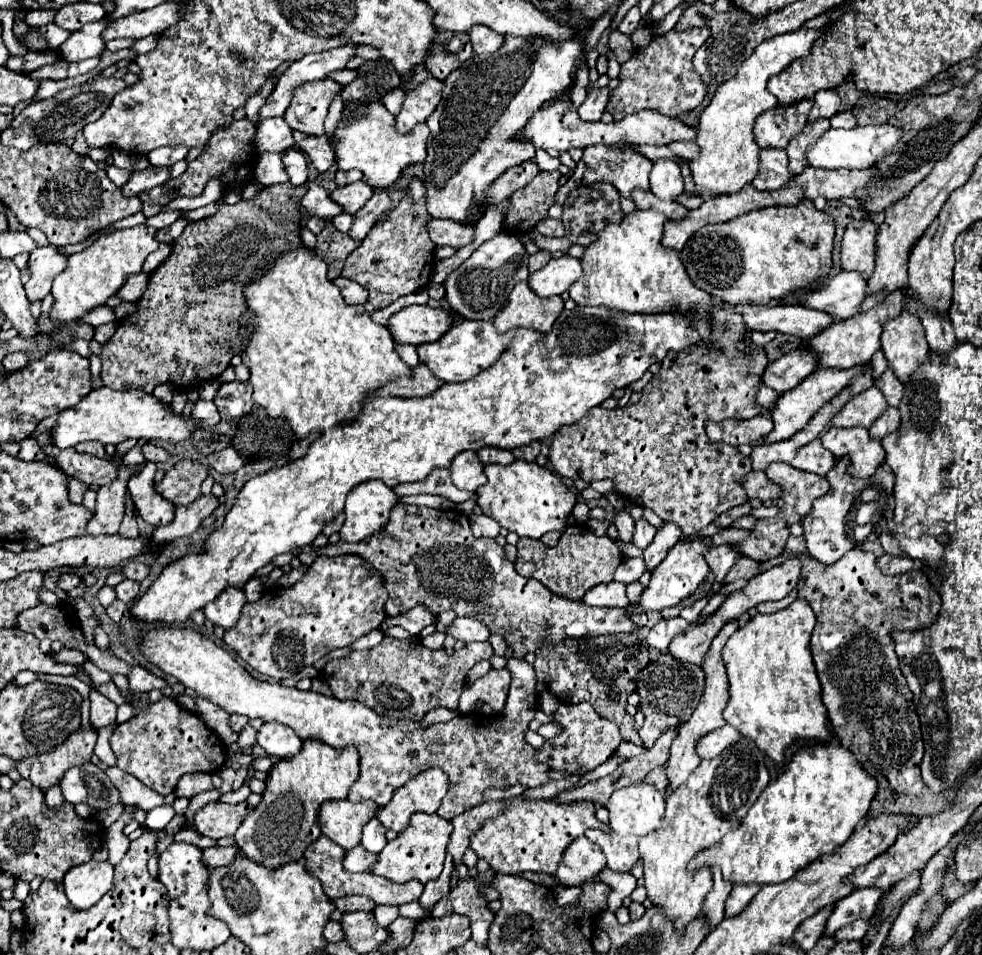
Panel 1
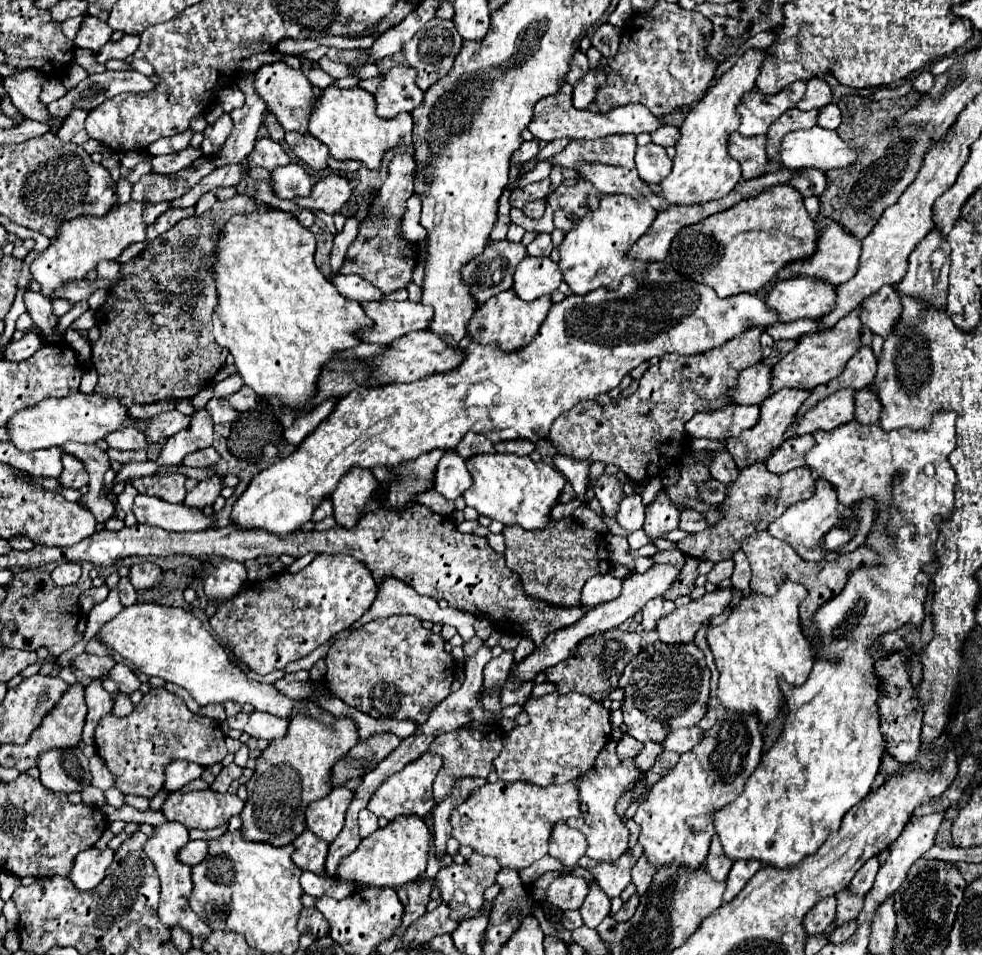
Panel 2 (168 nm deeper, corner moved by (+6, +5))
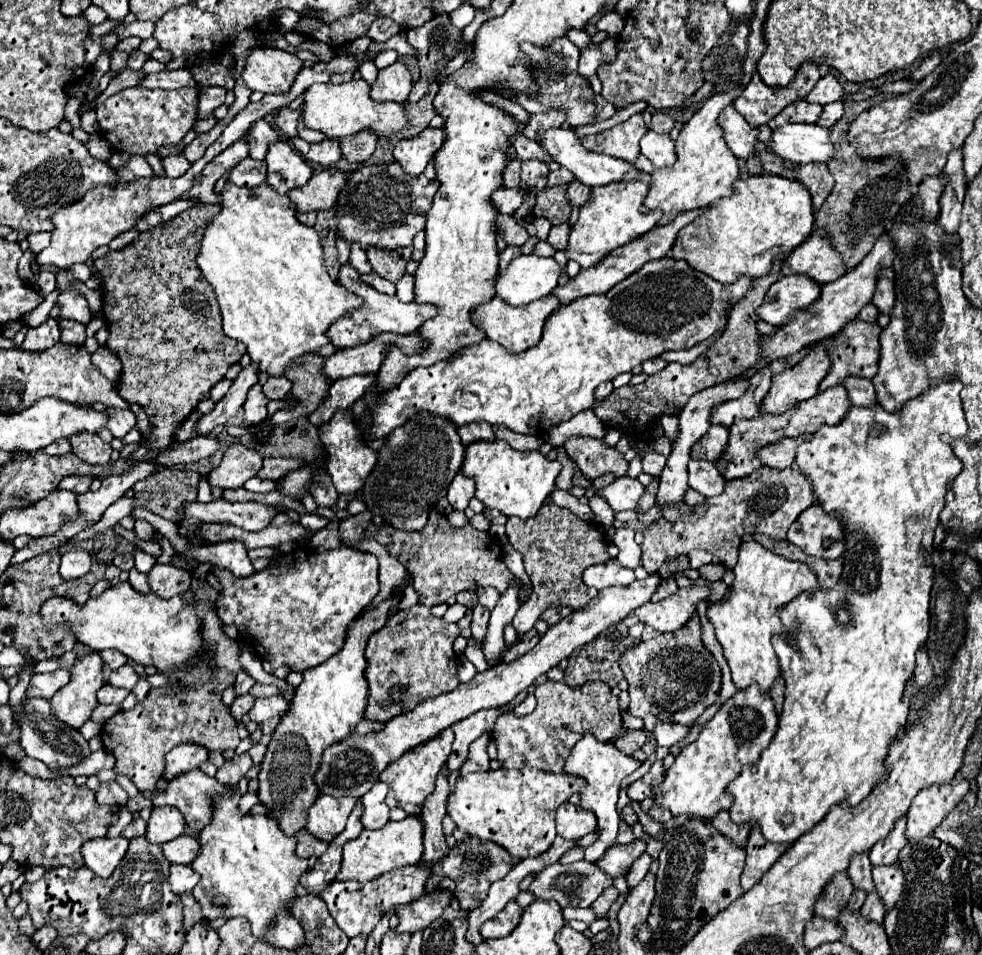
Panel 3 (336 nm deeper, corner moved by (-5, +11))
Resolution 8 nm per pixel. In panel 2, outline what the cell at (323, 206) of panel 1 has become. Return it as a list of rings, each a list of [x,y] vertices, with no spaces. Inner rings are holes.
[[[289,163],[271,171],[271,189],[279,199],[295,199],[309,195],[313,187],[311,175],[297,163]]]

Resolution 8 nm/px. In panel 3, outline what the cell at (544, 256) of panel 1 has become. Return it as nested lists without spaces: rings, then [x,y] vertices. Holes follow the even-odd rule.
[[[564,223],[564,225],[556,225],[556,227],[552,227],[552,229],[550,229],[550,235],[548,235],[546,243],[548,243],[548,245],[552,245],[554,249],[566,249],[568,233],[570,233],[568,223]]]

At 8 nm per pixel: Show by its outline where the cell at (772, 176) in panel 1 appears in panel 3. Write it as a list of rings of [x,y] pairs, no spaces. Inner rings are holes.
[[[732,105],[722,111],[720,125],[724,129],[724,139],[736,157],[748,159],[756,155],[756,143],[760,131],[748,127],[744,117]]]

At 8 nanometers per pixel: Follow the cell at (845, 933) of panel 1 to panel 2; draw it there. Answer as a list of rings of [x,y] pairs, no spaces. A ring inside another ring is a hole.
[[[847,889],[839,891],[839,895],[837,895],[837,919],[835,919],[835,923],[841,925],[841,923],[845,923],[849,919],[855,919],[861,909],[863,909],[863,897],[853,895]]]

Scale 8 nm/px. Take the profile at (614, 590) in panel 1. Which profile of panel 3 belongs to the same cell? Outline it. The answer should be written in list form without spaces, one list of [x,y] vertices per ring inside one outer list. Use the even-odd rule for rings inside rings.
[[[610,559],[608,563],[600,563],[600,565],[592,565],[584,571],[584,583],[588,587],[594,587],[598,591],[614,587],[614,585],[628,585],[632,583],[634,571],[622,567],[616,559]]]

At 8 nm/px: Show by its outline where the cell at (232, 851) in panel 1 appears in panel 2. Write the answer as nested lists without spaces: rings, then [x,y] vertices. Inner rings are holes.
[[[189,841],[185,847],[181,847],[181,851],[177,853],[177,859],[181,859],[181,863],[193,867],[193,865],[201,863],[201,859],[205,859],[205,851],[207,851],[205,841]]]

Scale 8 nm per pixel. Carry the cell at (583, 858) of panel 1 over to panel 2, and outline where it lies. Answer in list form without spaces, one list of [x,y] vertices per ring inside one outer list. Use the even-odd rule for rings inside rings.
[[[565,821],[557,823],[549,839],[549,855],[559,859],[565,867],[575,867],[579,857],[585,855],[587,839],[581,831],[571,829]]]

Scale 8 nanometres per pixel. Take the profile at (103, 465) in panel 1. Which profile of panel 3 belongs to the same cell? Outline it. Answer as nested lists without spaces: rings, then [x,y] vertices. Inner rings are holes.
[[[70,475],[70,477],[64,477],[64,481],[60,481],[60,489],[66,489],[66,491],[72,491],[72,493],[86,493],[90,489],[90,483],[92,483],[94,477],[88,477],[88,475]]]

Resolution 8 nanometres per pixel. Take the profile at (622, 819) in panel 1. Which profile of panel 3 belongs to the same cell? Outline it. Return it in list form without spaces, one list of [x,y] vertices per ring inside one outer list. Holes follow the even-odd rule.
[[[584,735],[572,749],[570,757],[566,759],[566,773],[570,775],[578,775],[582,777],[588,787],[582,791],[582,803],[580,807],[582,809],[588,809],[592,811],[596,817],[598,817],[598,831],[608,831],[608,837],[598,837],[586,851],[584,851],[584,859],[586,861],[596,861],[602,857],[602,853],[606,853],[612,845],[616,845],[616,839],[618,839],[618,831],[620,831],[620,823],[622,823],[622,817],[616,809],[616,803],[618,803],[618,793],[620,793],[620,785],[622,785],[622,779],[630,773],[634,773],[636,769],[640,767],[640,761],[636,761],[634,757],[628,757],[624,755],[622,751],[618,751],[610,741],[608,743],[598,743],[592,735]]]

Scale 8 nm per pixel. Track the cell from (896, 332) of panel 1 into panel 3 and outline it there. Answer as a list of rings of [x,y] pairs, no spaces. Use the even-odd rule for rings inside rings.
[[[884,269],[878,277],[878,283],[876,283],[876,293],[874,293],[874,299],[872,303],[876,305],[876,309],[884,315],[890,315],[892,311],[892,305],[896,303],[896,293],[894,293],[894,273],[892,269]]]

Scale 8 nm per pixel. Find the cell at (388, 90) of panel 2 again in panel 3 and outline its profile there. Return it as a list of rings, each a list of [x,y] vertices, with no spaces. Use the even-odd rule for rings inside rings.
[[[396,61],[378,73],[370,97],[378,103],[388,103],[388,101],[406,103],[410,91],[412,91],[412,73],[402,61]]]

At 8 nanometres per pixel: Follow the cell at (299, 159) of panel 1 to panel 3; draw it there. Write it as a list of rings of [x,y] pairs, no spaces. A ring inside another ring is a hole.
[[[260,119],[256,121],[250,131],[248,131],[248,143],[250,143],[250,157],[254,157],[256,161],[264,161],[266,153],[268,153],[268,145],[280,141],[278,131],[266,121]]]

